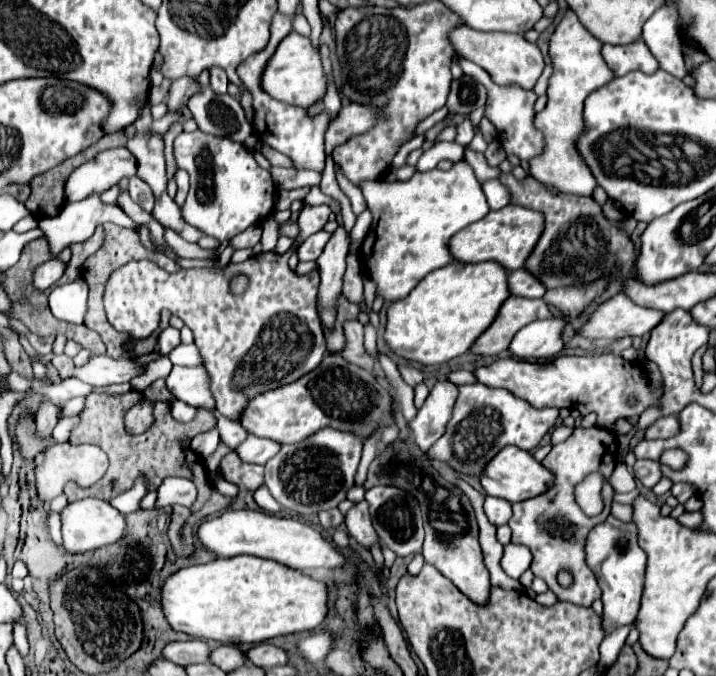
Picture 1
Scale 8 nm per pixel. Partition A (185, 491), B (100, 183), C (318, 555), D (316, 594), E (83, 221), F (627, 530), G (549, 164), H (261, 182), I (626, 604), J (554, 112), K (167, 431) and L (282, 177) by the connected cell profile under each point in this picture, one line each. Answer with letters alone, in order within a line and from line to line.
A
B
C
D
E
F I
G J
H
K
L

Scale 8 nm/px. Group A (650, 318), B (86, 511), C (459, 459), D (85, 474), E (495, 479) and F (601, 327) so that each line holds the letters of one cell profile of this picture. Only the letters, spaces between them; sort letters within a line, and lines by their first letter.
A F
B
C
D
E

